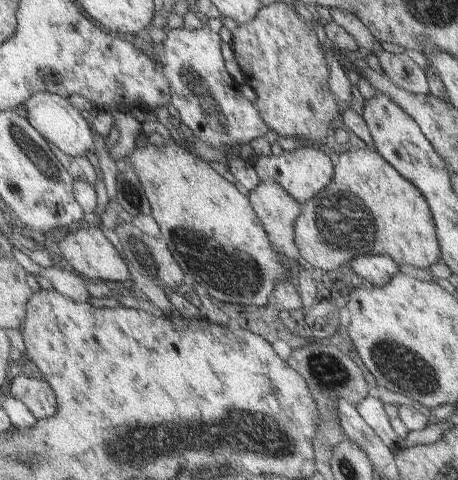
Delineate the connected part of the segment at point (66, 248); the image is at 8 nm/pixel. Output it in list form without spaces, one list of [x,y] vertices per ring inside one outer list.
[[[99,228],[78,229],[76,232],[61,236],[58,244],[68,263],[87,280],[107,280],[107,282],[121,282],[131,280],[129,266],[123,262],[122,254],[109,242],[107,235]]]

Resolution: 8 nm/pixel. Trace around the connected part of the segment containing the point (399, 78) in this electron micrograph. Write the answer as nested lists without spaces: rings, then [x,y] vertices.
[[[382,51],[381,54],[375,56],[381,64],[385,76],[394,85],[400,86],[417,96],[427,97],[430,95],[423,71],[408,55]]]

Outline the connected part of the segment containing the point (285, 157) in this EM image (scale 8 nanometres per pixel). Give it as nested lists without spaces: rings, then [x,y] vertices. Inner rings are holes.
[[[299,146],[293,152],[283,152],[279,157],[258,156],[253,168],[261,182],[271,181],[278,184],[285,192],[289,192],[291,198],[295,198],[303,205],[315,200],[318,194],[333,182],[335,176],[335,167],[329,154],[324,154],[313,146]]]

